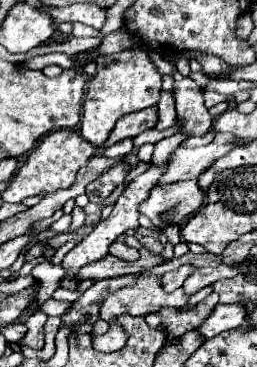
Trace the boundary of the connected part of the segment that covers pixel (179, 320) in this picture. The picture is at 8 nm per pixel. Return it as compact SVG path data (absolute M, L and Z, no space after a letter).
M210 293L206 297L206 301L202 301L200 305L196 305L190 311L178 311L178 309L162 309L160 313L154 315L146 315L144 319L148 321L148 325L158 327L158 325L166 325L168 337L182 337L186 331L198 329L204 323L204 317L208 317L208 313L212 313L212 309L218 305L218 297L216 293Z

